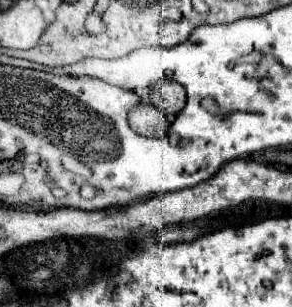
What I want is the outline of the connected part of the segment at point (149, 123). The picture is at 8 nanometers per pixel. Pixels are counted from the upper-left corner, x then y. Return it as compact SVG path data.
M139 103L129 111L129 125L143 137L163 137L169 129L167 117L151 103Z

